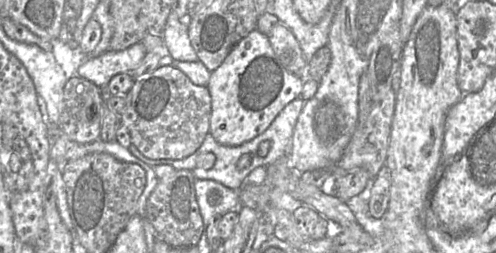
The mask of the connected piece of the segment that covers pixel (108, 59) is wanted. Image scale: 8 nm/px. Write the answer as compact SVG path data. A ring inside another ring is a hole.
M141 42L122 51L106 51L98 57L89 57L78 68L77 75L106 90L112 77L136 70L146 53Z

